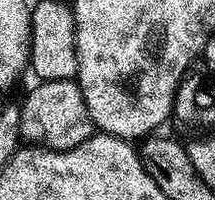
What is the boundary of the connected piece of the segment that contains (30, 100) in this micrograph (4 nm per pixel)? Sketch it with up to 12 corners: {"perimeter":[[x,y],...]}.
{"perimeter":[[40,81],[19,106],[27,144],[68,150],[96,133],[78,81]]}

